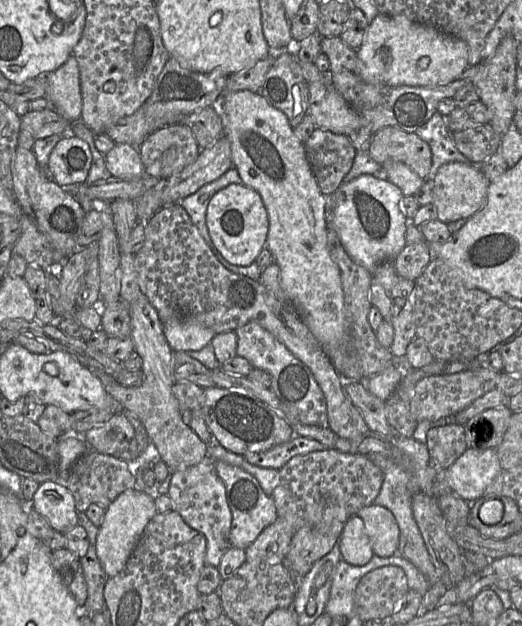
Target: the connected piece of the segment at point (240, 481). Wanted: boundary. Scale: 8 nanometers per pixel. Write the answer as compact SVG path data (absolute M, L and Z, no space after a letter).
M217 461L215 462L215 470L225 486L226 499L232 515L230 546L246 550L266 527L277 520L278 515L274 500L264 493L252 475L241 468Z

